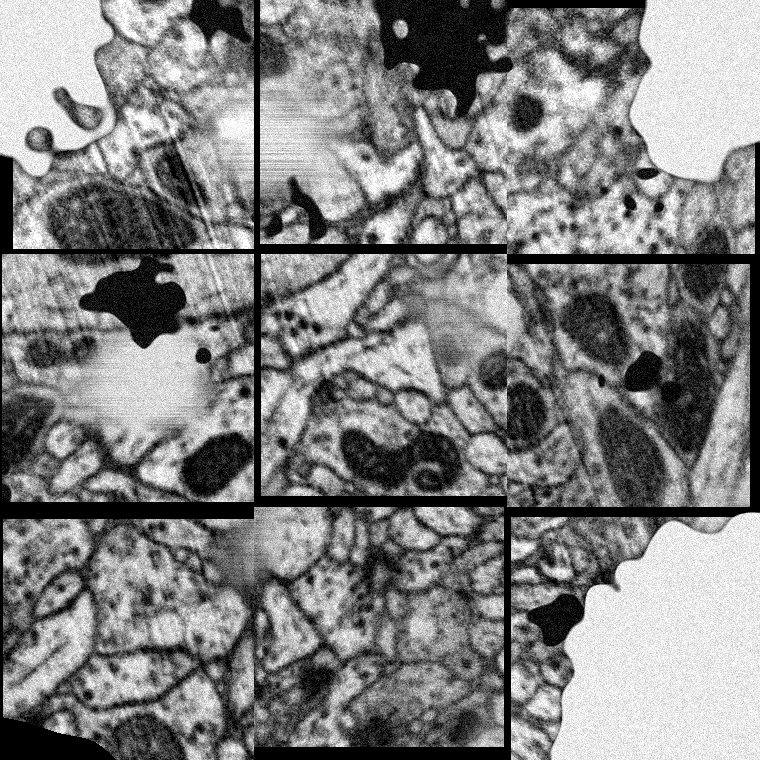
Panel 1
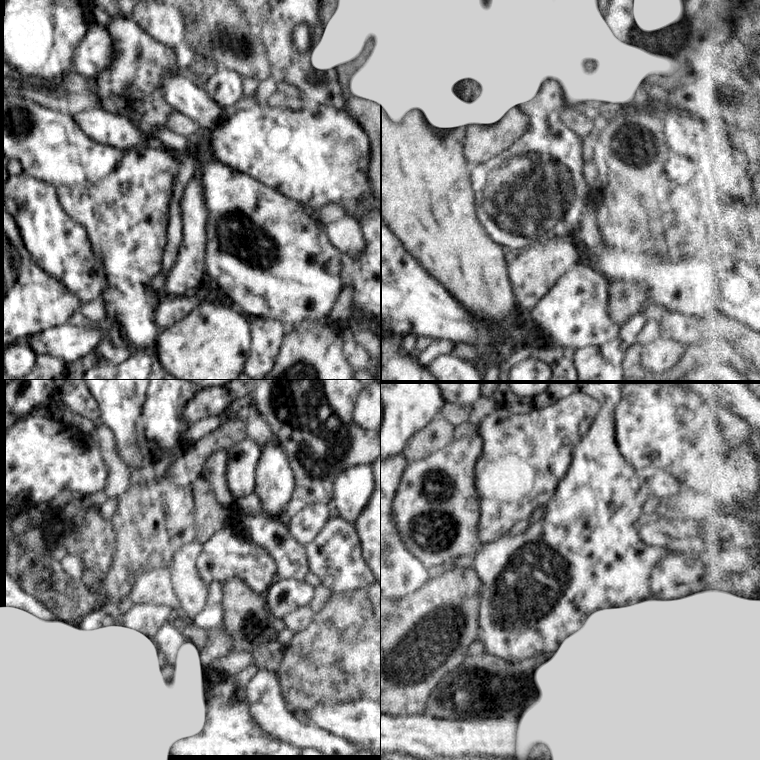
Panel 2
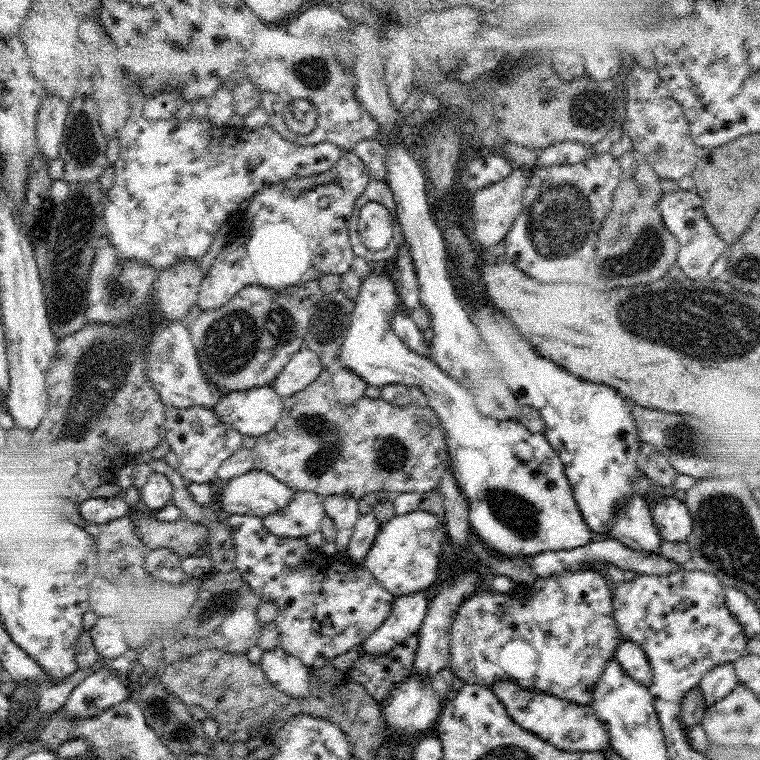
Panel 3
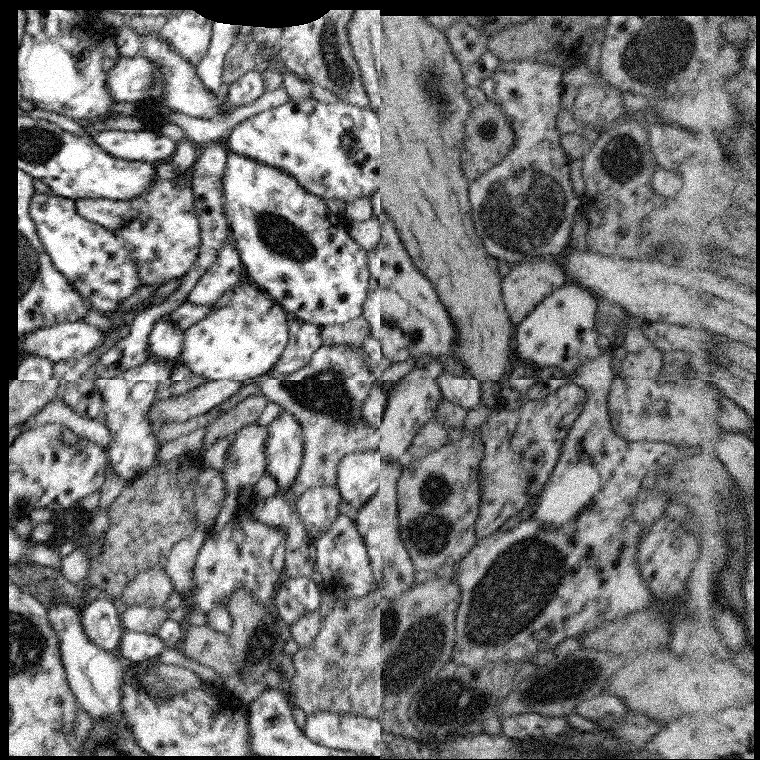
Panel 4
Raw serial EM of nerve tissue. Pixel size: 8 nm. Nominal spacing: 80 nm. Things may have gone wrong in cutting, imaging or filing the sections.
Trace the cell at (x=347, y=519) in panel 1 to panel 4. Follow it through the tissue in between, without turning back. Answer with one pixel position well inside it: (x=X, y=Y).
(x=204, y=399)

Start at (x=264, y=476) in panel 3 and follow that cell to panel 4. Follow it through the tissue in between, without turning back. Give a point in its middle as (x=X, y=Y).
(x=285, y=435)

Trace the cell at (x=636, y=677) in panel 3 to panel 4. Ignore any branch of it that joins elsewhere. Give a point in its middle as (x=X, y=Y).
(x=146, y=145)

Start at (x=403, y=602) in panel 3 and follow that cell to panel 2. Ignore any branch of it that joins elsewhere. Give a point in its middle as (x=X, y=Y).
(x=121, y=388)

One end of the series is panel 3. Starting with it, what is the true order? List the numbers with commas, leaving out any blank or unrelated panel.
3, 1, 2, 4

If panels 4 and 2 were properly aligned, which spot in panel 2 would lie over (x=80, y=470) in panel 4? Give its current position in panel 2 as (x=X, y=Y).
(x=83, y=461)

